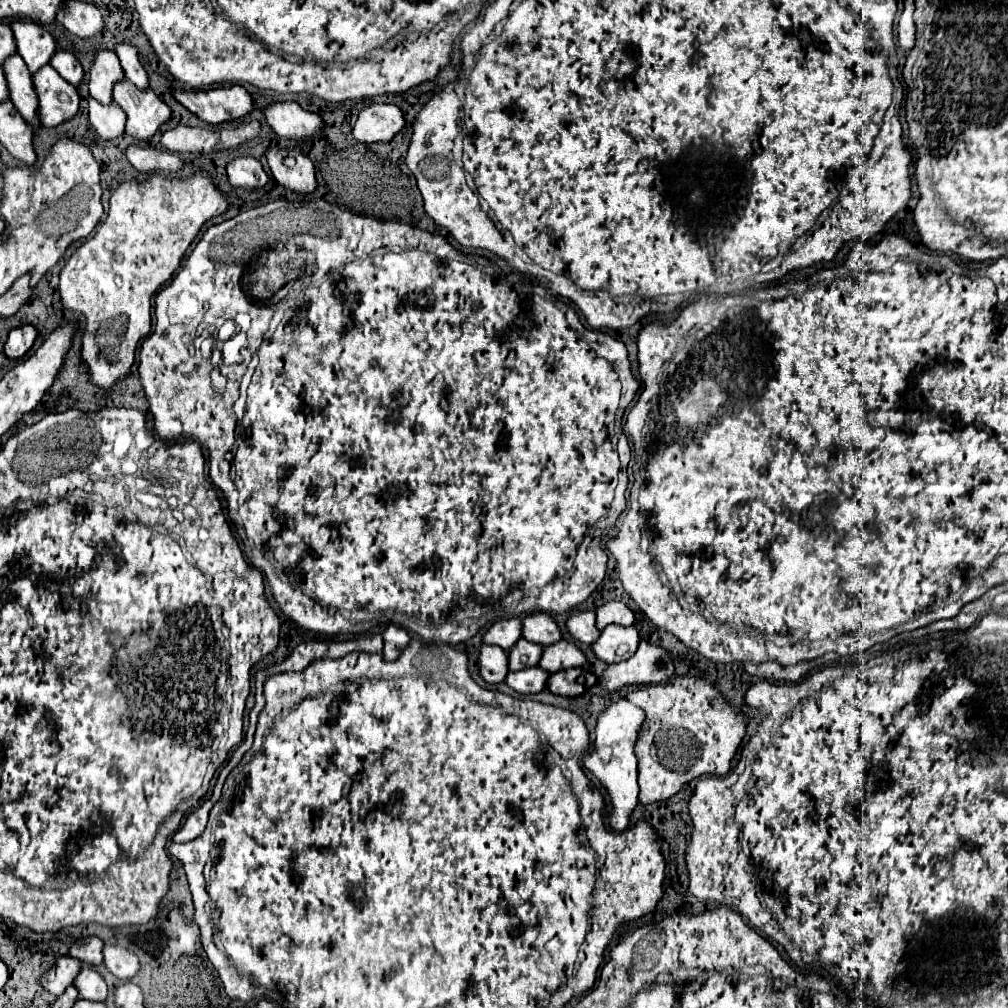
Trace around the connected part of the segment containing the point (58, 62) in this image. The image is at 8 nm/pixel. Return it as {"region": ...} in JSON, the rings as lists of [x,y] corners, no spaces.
{"region":[[[58,48],[56,56],[50,58],[50,64],[52,64],[52,68],[54,68],[66,82],[70,82],[72,86],[78,86],[78,84],[82,82],[84,70],[82,70],[78,58],[76,58],[72,52],[66,52],[66,50]]]}

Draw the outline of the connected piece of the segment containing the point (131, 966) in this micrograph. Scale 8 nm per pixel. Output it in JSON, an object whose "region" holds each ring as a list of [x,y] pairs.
{"region":[[[110,944],[110,946],[102,948],[102,956],[104,956],[106,970],[112,972],[120,980],[130,980],[140,970],[138,958],[126,948]]]}

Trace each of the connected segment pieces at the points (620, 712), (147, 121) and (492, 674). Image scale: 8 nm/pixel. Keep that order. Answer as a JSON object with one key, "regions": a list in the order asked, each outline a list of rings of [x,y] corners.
{"regions":[[[[626,700],[612,702],[596,720],[596,738],[592,742],[592,750],[582,758],[584,766],[604,784],[608,790],[612,812],[608,816],[608,824],[614,832],[622,832],[630,824],[630,814],[638,806],[638,760],[634,756],[634,742],[638,738],[638,730],[644,722],[644,710]]],[[[122,80],[116,82],[112,98],[126,112],[126,134],[138,140],[148,140],[170,120],[170,108],[150,88],[140,90],[132,82]]],[[[480,646],[480,656],[478,656],[478,674],[482,676],[484,682],[488,684],[498,684],[504,680],[508,674],[508,656],[504,650],[498,646]]]]}

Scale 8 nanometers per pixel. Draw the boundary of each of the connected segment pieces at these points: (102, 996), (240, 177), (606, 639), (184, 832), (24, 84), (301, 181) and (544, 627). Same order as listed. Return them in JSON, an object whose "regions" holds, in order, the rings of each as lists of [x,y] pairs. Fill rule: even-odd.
{"regions":[[[[82,968],[74,980],[74,988],[78,990],[78,998],[104,1002],[108,996],[108,986],[102,976],[90,968]]],[[[236,158],[228,166],[228,180],[232,186],[248,186],[248,188],[262,188],[268,182],[268,174],[262,170],[262,164],[252,158]]],[[[606,626],[600,634],[600,638],[590,646],[594,656],[606,664],[622,662],[630,658],[636,652],[636,646],[640,642],[640,634],[634,626]]],[[[216,788],[216,792],[212,792],[212,796],[210,798],[206,798],[188,818],[186,818],[186,822],[184,822],[184,826],[172,836],[172,840],[174,842],[180,842],[180,844],[184,844],[184,842],[190,842],[190,840],[194,840],[196,836],[200,836],[202,834],[202,830],[206,828],[206,822],[208,822],[208,814],[210,814],[210,810],[212,810],[212,806],[216,804],[216,800],[218,800],[218,796],[220,796],[220,788]]],[[[12,54],[2,64],[4,76],[8,82],[10,100],[16,106],[16,110],[22,114],[26,122],[30,122],[32,128],[38,128],[38,114],[36,114],[36,92],[32,86],[32,74],[28,72],[28,66],[18,54]]],[[[276,146],[268,148],[266,150],[266,160],[268,160],[268,166],[270,166],[270,172],[272,176],[276,178],[278,184],[294,190],[294,192],[300,192],[300,194],[310,194],[316,190],[316,172],[314,172],[314,164],[310,162],[310,158],[306,154],[300,152],[300,148],[294,148],[294,150],[280,150]],[[284,154],[290,154],[296,158],[296,166],[292,168],[286,168],[282,164],[282,156]]],[[[534,612],[522,618],[522,638],[534,644],[548,646],[552,642],[560,640],[560,630],[556,622],[544,614],[544,612]]]]}

